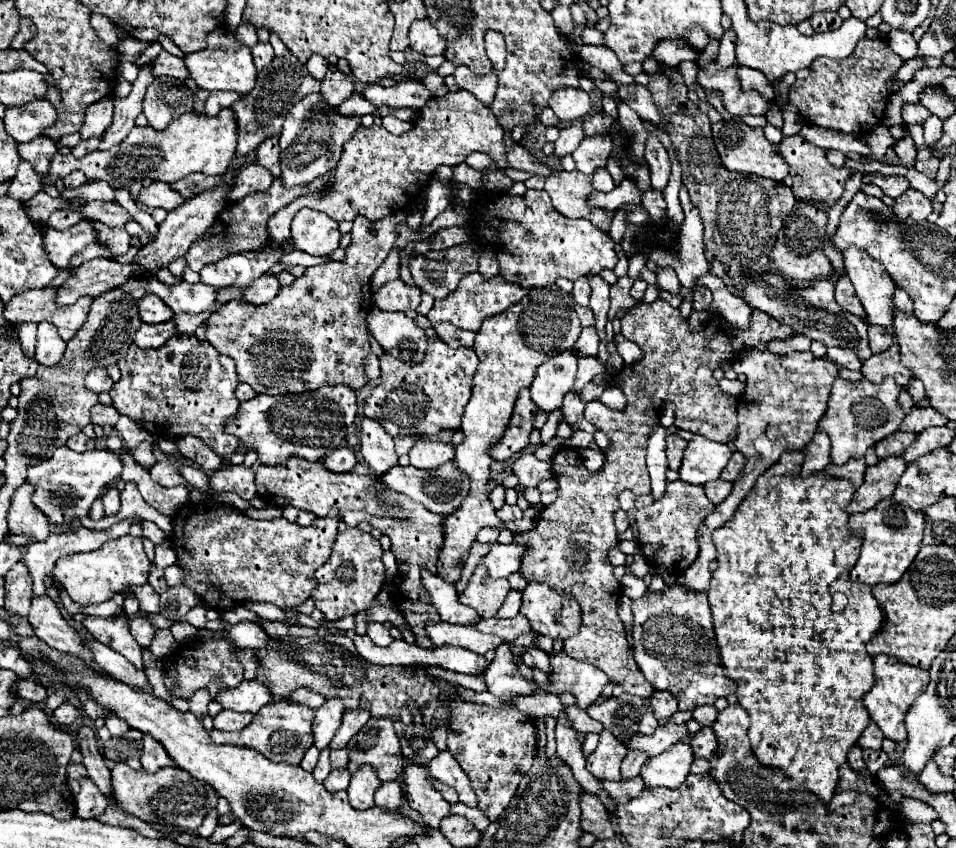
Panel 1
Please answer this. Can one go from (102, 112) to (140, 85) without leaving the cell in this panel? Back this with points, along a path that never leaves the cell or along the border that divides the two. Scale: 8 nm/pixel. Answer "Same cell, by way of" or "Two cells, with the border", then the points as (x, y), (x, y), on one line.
Two cells, with the border (103, 135), (104, 132), (106, 132), (106, 130), (112, 125), (114, 104), (116, 98)

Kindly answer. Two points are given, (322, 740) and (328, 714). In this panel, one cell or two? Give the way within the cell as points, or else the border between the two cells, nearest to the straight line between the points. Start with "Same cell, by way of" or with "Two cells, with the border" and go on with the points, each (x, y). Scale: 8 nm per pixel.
Same cell, by way of (324, 727)

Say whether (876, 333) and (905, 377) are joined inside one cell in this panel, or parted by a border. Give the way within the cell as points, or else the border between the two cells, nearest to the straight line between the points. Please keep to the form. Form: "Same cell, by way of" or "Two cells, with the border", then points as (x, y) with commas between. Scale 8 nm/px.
Two cells, with the border (873, 353), (884, 352), (884, 350), (887, 350), (888, 348), (890, 348), (890, 346), (892, 346), (892, 344), (895, 344), (896, 342)

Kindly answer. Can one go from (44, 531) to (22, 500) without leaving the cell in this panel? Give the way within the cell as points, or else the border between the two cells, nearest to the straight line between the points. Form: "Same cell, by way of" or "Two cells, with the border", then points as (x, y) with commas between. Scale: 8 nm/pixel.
Same cell, by way of (29, 516)

